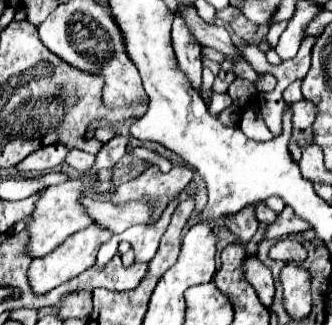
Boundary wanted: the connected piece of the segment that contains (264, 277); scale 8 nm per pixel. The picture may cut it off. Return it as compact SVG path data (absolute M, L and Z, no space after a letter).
M249 255L249 257L243 261L243 273L245 273L245 279L255 287L259 301L261 301L267 309L271 309L271 305L273 305L273 295L275 295L275 285L273 285L271 271L269 271L257 257Z

